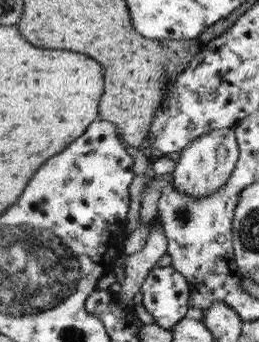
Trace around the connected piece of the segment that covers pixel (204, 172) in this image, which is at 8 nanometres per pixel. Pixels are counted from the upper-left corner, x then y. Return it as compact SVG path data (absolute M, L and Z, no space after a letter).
M233 127L208 131L189 144L175 159L177 162L172 171L174 187L184 191L189 197L206 197L224 186L236 169L236 163L239 161L236 132Z

